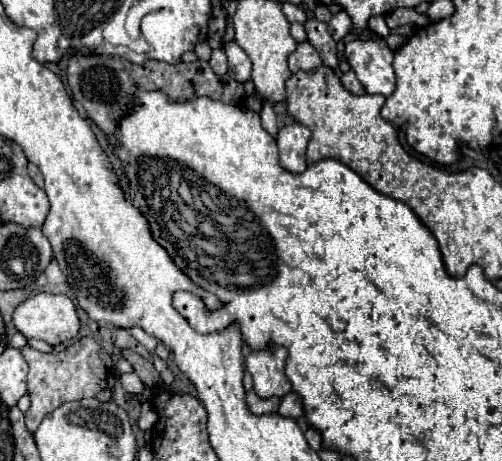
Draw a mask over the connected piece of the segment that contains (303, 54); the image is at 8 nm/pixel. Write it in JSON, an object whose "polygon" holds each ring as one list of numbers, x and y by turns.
{"polygon":[[309,42,299,44,297,50,289,56,289,70,291,70,293,74,297,74,299,70,303,70,303,72,313,72,313,70,317,70,321,64,323,64,323,62,321,62,317,50,315,50]]}

